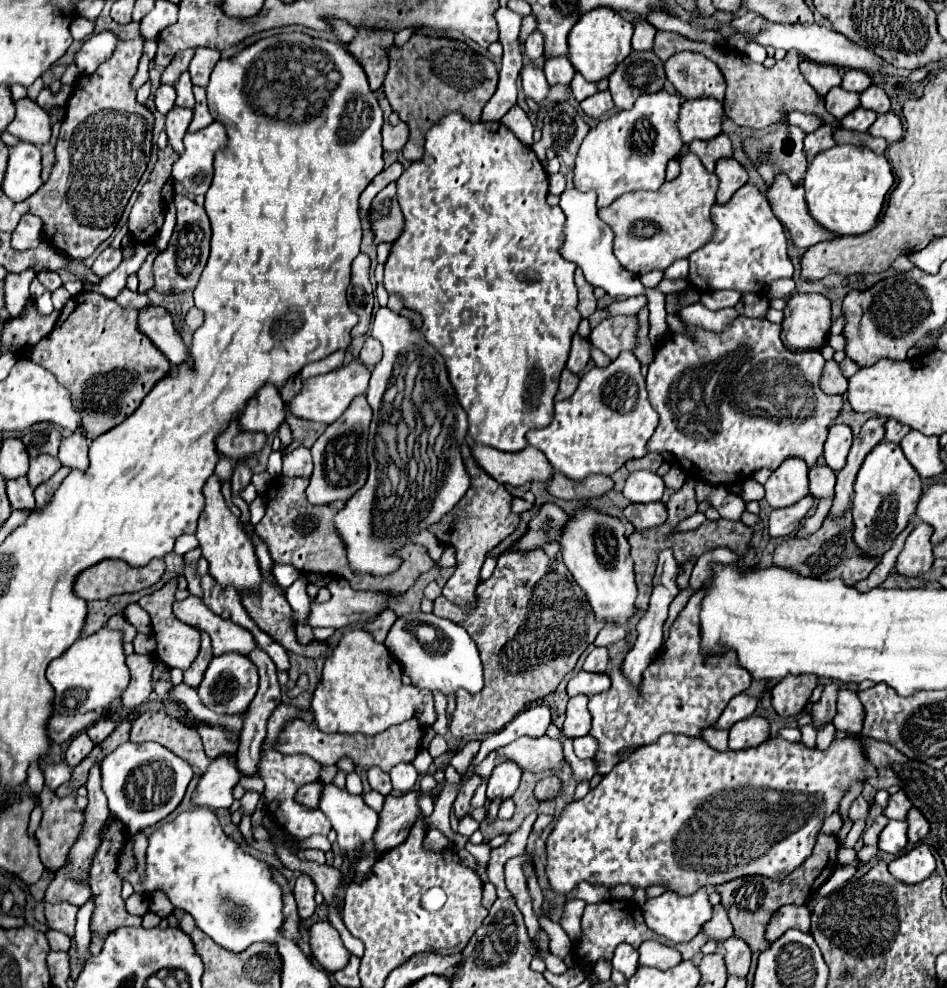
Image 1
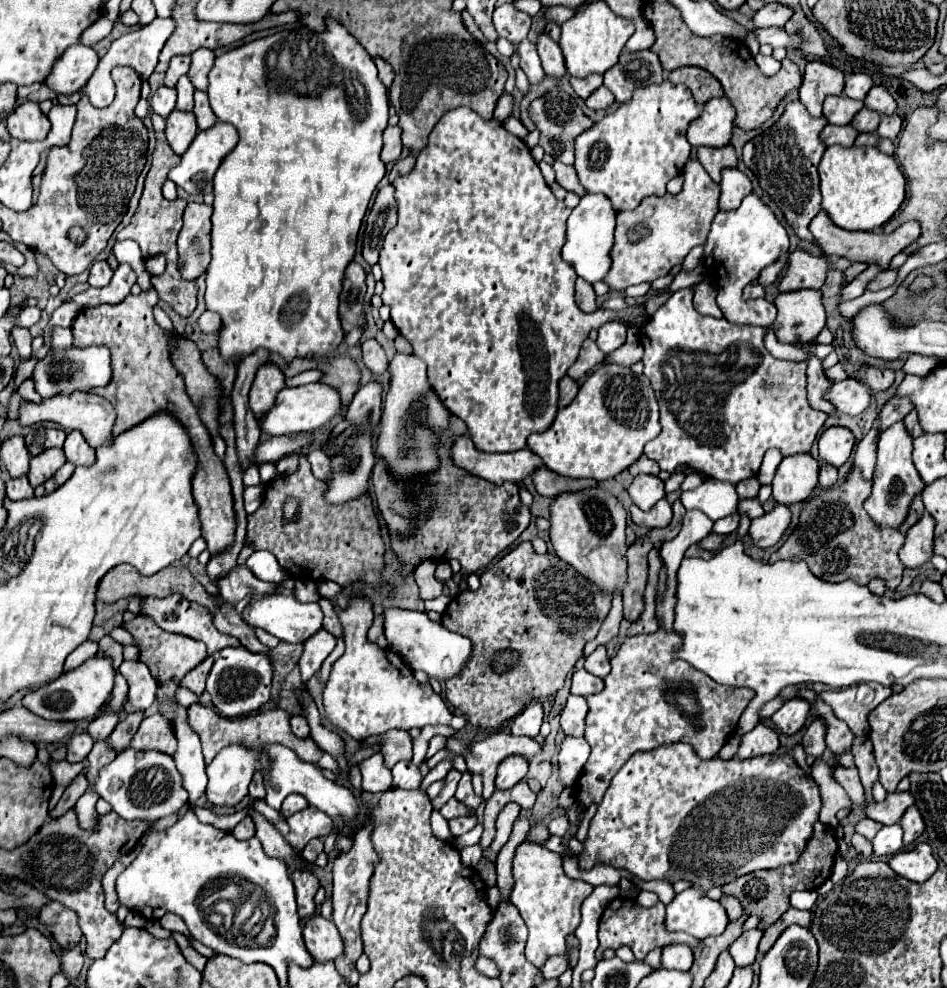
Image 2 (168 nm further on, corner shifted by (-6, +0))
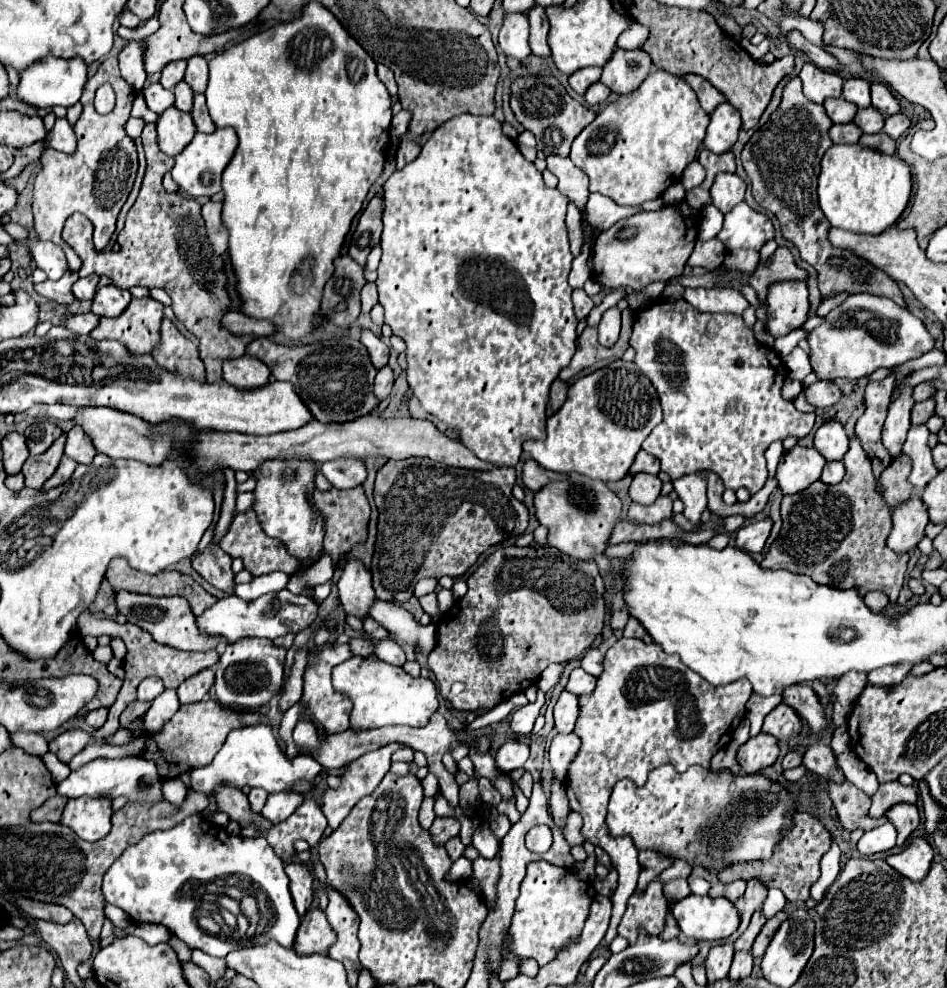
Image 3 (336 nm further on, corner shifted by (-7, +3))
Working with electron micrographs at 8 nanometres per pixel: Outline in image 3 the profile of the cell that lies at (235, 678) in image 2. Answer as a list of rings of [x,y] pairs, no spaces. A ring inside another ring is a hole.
[[[241,639],[225,645],[223,655],[215,667],[217,699],[231,709],[259,709],[275,697],[283,687],[283,667],[287,649],[275,647],[273,641]]]

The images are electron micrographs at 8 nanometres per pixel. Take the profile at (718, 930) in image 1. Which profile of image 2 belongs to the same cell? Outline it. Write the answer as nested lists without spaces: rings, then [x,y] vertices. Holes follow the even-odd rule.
[[[722,896],[720,904],[726,910],[730,922],[734,922],[734,920],[738,920],[738,916],[742,916],[742,906],[740,906],[740,902],[734,896]]]

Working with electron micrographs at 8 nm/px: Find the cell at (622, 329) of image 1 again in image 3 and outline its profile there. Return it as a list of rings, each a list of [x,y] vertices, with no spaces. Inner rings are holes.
[[[611,307],[603,313],[603,319],[599,323],[599,343],[603,347],[613,347],[619,339],[621,329],[621,311],[617,307]]]

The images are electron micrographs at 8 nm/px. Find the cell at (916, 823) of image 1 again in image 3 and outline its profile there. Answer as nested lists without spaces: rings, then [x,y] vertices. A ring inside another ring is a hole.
[[[899,803],[899,805],[893,805],[891,809],[887,809],[887,819],[895,825],[895,829],[897,829],[897,845],[901,847],[905,843],[905,839],[919,825],[919,811],[917,811],[915,805]]]

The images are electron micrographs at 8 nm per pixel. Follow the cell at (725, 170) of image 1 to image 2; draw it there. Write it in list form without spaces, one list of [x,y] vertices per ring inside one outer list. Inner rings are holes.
[[[726,168],[722,170],[720,188],[722,188],[720,210],[734,210],[740,206],[742,198],[752,192],[752,182],[738,168]]]

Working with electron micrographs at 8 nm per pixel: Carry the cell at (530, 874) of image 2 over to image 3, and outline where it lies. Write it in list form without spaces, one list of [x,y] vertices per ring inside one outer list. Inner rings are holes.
[[[547,861],[529,863],[509,929],[511,953],[517,959],[535,959],[539,967],[553,961],[563,947],[579,939],[593,901],[589,889],[591,883],[579,879],[573,869],[553,867]]]

